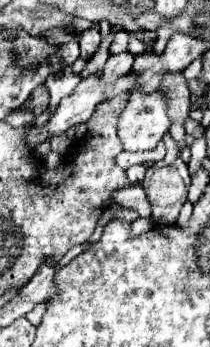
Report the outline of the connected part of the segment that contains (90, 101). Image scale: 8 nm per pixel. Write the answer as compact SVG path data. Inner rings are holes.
M102 72L90 74L88 78L84 78L76 86L76 90L70 96L62 98L56 114L48 120L46 128L42 128L42 130L38 130L36 126L30 128L28 144L36 146L44 138L50 138L58 132L66 132L68 128L86 122L88 114L92 114L92 110L96 108L96 104L100 100L114 98L116 94L122 94L124 90L130 90L134 84L136 84L136 74L132 74L132 72L116 78L116 82L110 82L110 84L106 84L102 80Z

